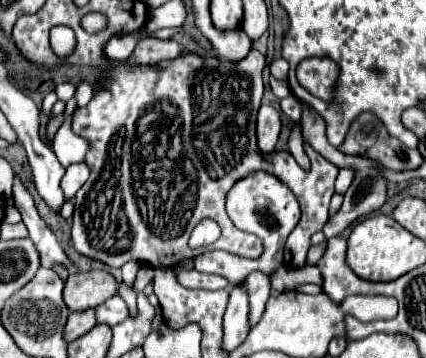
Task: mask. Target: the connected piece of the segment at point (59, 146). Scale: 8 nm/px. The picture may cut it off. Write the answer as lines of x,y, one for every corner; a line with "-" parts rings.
73,114
66,118
64,124
58,128
58,132
56,132
56,136
54,136
54,146
52,146
52,150
54,150
56,156
60,158
60,164
62,164
62,166
70,166
70,164
74,164
74,162
78,162
78,160
82,162
82,160
86,158
88,150
90,150
88,140
76,136
76,134
72,132
72,118

